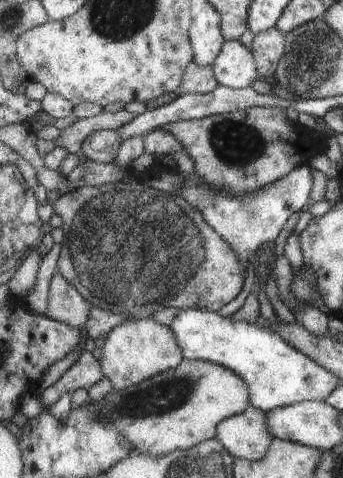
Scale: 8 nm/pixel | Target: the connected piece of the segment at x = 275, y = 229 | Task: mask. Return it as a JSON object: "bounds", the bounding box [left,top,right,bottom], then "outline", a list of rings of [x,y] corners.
{"bounds":[170,149,315,267],"outline":[[[182,149],[170,154],[174,159],[177,170],[182,175],[188,175],[188,183],[175,195],[181,196],[194,208],[203,212],[204,220],[227,241],[239,257],[240,263],[246,267],[250,264],[249,256],[256,252],[261,244],[274,241],[282,231],[289,217],[298,211],[303,211],[306,203],[310,200],[310,193],[313,185],[312,171],[315,169],[310,164],[296,166],[291,174],[280,179],[271,186],[264,187],[262,191],[254,191],[252,195],[228,195],[224,191],[214,191],[210,185],[206,185],[194,171],[194,163],[189,154]]]}

